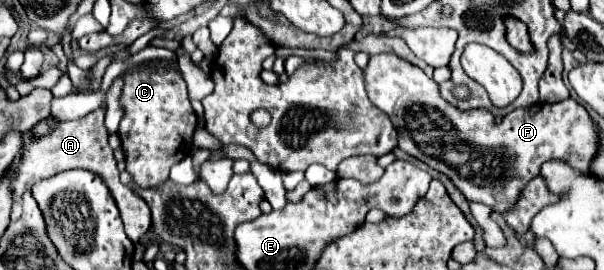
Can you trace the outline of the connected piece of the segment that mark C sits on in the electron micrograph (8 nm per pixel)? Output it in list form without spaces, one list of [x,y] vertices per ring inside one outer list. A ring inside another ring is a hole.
[[[140,67],[136,71],[128,71],[122,75],[124,87],[120,95],[120,105],[124,109],[124,117],[118,127],[118,137],[122,143],[124,159],[126,159],[126,171],[132,175],[134,183],[138,187],[158,187],[168,179],[170,167],[182,161],[188,155],[188,149],[192,145],[192,135],[198,125],[198,117],[190,105],[188,93],[186,93],[186,83],[182,79],[182,73],[178,67]]]

